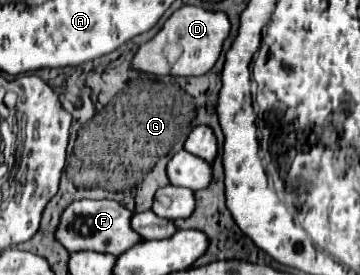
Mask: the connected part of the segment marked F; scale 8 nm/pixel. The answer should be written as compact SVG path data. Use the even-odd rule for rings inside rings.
M81 199L73 201L61 217L59 229L57 229L57 239L65 245L65 249L73 251L97 251L97 253L111 253L119 257L133 245L141 243L141 235L131 227L131 217L133 213L119 205L117 201L91 201L91 199Z

